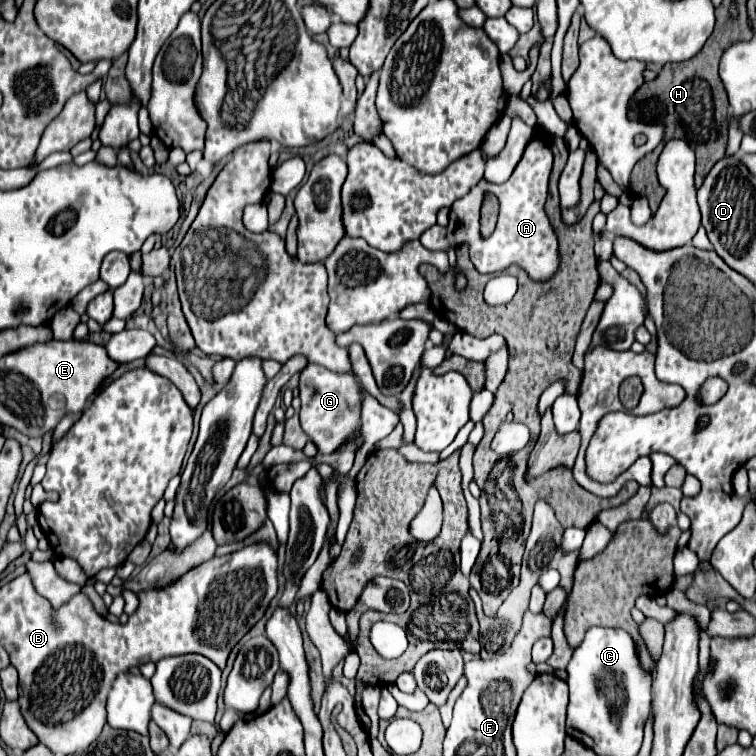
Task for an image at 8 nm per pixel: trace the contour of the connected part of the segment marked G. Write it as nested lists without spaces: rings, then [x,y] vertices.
[[[308,364],[300,372],[300,424],[308,438],[318,446],[320,454],[334,454],[340,450],[354,434],[360,432],[360,410],[362,410],[362,390],[354,374],[338,374],[320,364]]]

